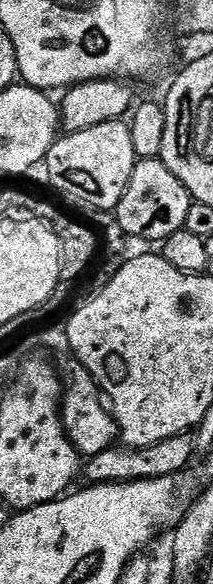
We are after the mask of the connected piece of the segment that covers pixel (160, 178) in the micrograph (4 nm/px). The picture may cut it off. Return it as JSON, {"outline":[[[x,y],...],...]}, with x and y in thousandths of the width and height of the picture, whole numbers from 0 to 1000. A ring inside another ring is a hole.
{"outline":[[[761,271],[648,274],[624,289],[624,303],[568,337],[559,353],[531,363],[531,373],[596,402],[634,409],[789,409],[812,399],[869,390],[869,372],[887,372],[901,351],[887,324],[793,296]]]}

